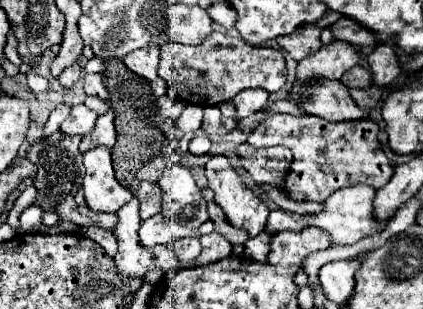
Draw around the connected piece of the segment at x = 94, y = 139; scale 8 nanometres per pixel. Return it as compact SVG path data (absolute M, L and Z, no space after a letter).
M106 99L106 105L108 105L108 111L104 115L98 117L98 123L94 127L94 131L90 131L88 135L82 137L82 143L80 143L80 151L88 151L88 149L94 149L98 145L106 145L106 147L112 147L116 143L116 129L114 129L114 111Z

